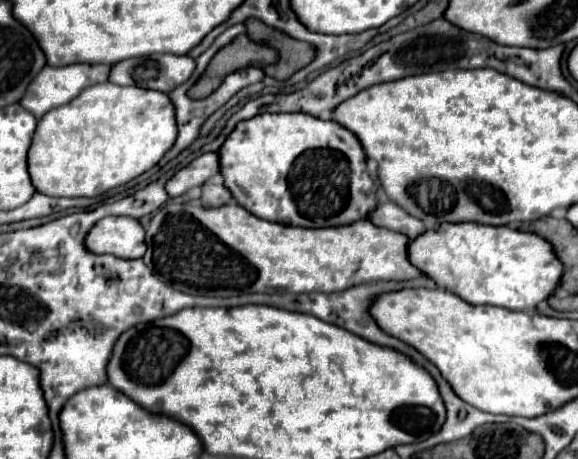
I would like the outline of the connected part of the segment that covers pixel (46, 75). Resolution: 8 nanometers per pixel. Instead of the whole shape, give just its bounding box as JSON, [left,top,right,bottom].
[20,63,110,119]

